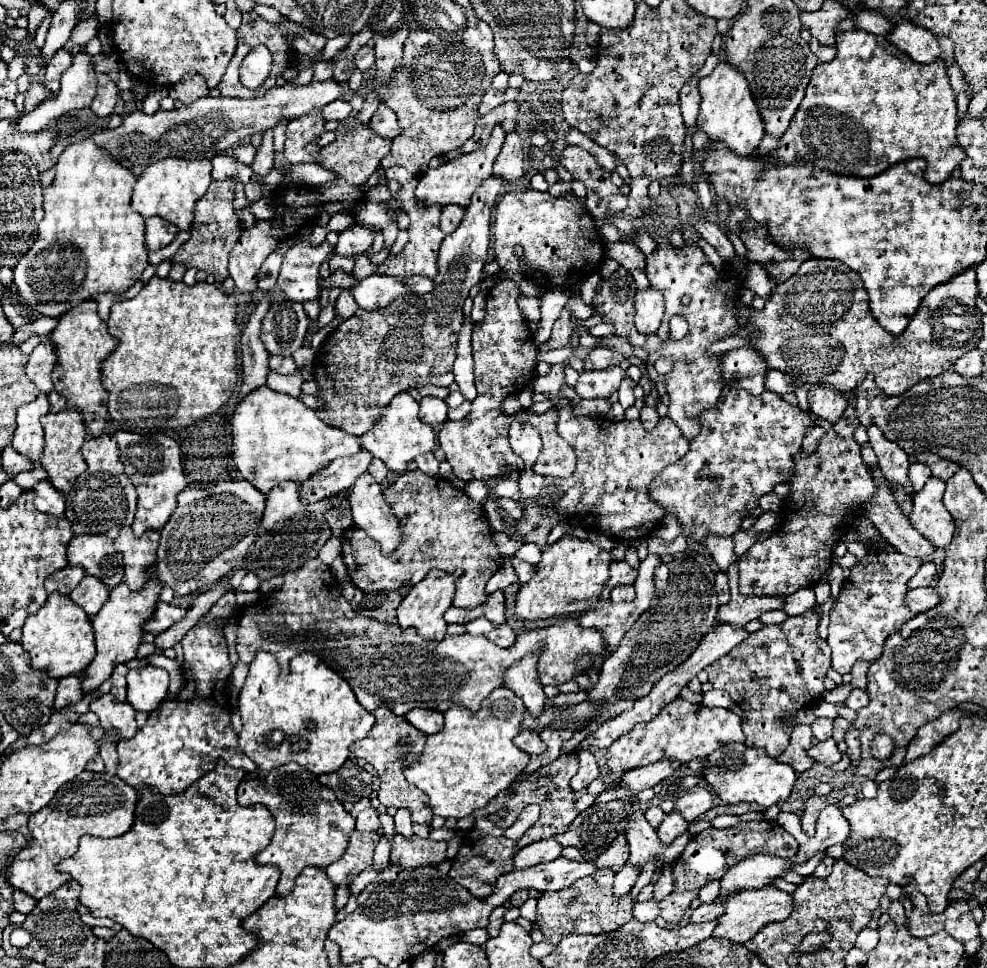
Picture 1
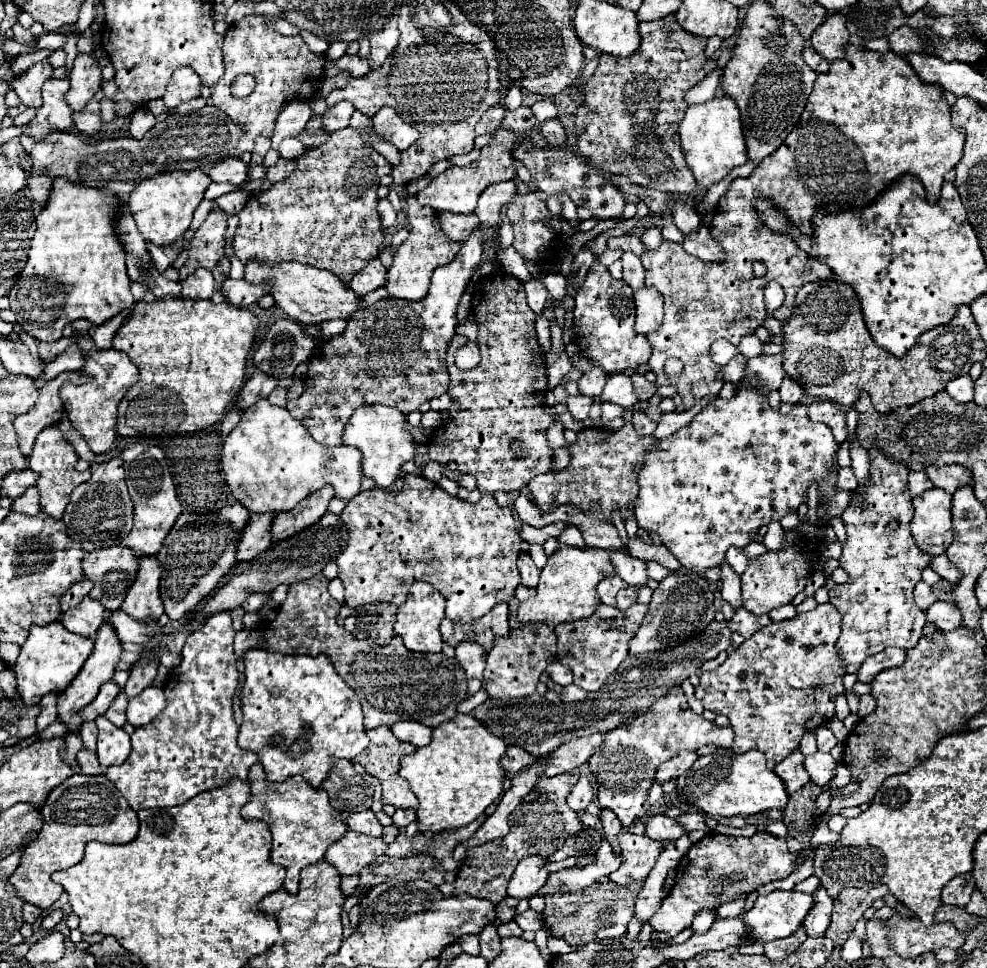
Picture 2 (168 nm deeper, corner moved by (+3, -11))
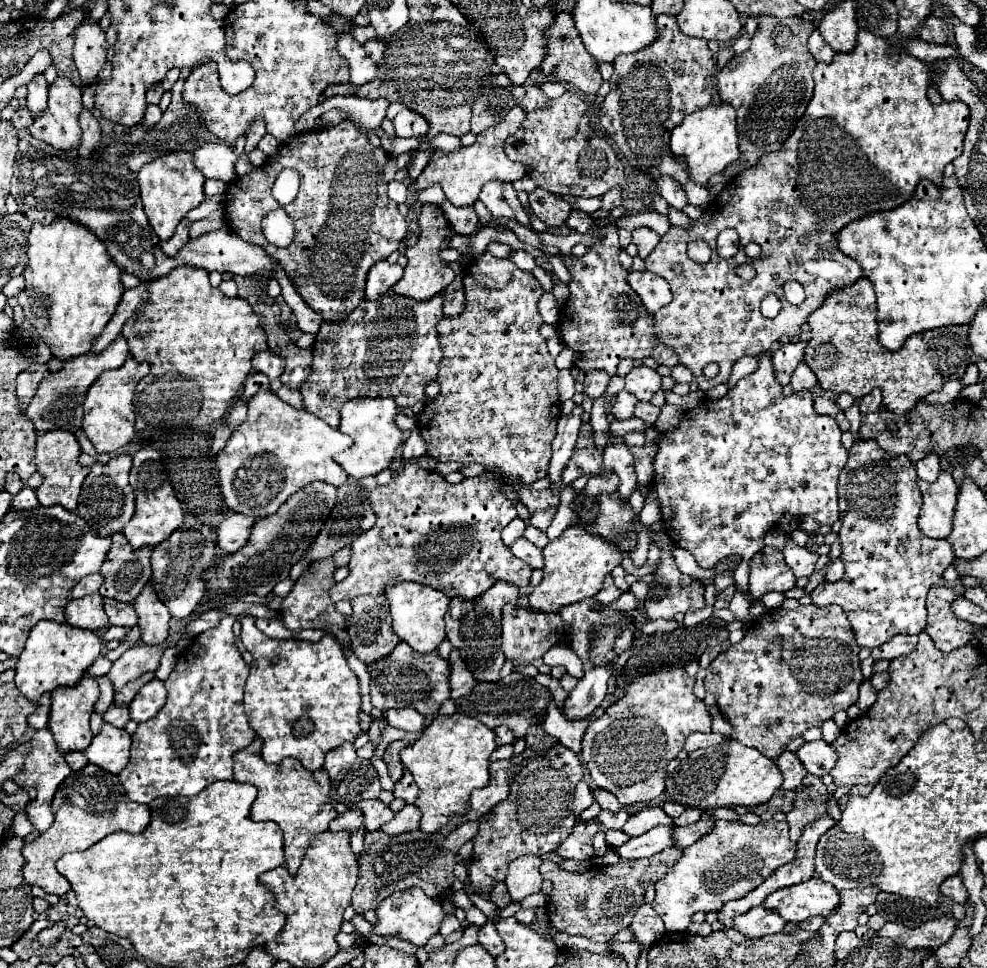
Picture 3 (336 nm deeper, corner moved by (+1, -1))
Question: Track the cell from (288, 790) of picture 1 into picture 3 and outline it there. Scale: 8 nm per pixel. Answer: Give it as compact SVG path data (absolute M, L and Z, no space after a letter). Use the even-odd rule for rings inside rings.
M255 738L245 750L233 756L235 780L249 782L257 788L257 798L251 806L253 820L273 820L279 824L285 836L285 868L289 874L297 874L301 860L309 848L309 840L327 830L329 822L337 816L331 800L331 784L325 770L307 772L297 758L285 758L279 764L265 764L261 758L263 740Z

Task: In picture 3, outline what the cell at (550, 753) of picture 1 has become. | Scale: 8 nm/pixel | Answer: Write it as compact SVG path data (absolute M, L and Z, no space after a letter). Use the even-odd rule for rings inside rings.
M485 814L475 822L465 822L457 826L455 830L449 832L447 838L439 832L425 834L421 830L407 832L403 836L387 836L381 830L367 832L363 852L359 854L359 882L353 888L353 900L351 900L357 914L361 914L367 908L375 910L381 904L381 900L387 898L389 894L397 890L413 888L413 886L423 888L425 894L431 898L439 898L439 894L445 888L451 888L453 866L455 866L455 856L459 848L465 842L473 840L481 820L489 820L489 814Z

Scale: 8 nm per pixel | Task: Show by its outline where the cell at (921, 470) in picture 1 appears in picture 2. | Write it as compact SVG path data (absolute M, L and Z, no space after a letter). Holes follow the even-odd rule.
M909 472L909 490L911 490L911 494L923 494L929 488L933 488L933 484L927 478L925 472Z

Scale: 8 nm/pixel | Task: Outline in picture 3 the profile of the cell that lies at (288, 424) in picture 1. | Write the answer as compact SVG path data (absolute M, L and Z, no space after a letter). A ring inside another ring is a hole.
M259 390L247 406L247 420L235 428L227 446L217 454L221 494L231 510L265 518L275 514L289 496L315 480L333 486L349 480L349 474L335 462L335 454L353 444L351 436L327 426L305 408L297 410L285 404L271 390Z

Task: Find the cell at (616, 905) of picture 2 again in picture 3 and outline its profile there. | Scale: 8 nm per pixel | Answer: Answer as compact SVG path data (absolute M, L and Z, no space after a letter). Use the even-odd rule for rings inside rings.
M665 848L665 852L651 858L619 860L613 866L591 866L585 872L569 872L555 862L543 862L541 874L545 880L553 882L553 892L547 902L551 926L559 932L585 936L593 942L609 942L617 932L631 924L645 894L643 884L661 880L677 858L681 858L679 848Z

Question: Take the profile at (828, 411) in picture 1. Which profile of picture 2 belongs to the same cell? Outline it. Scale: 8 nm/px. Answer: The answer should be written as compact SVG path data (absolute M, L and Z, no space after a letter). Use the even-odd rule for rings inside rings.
M815 402L815 404L811 404L809 406L809 420L827 424L839 444L847 440L845 412L837 404L833 404L833 402Z

